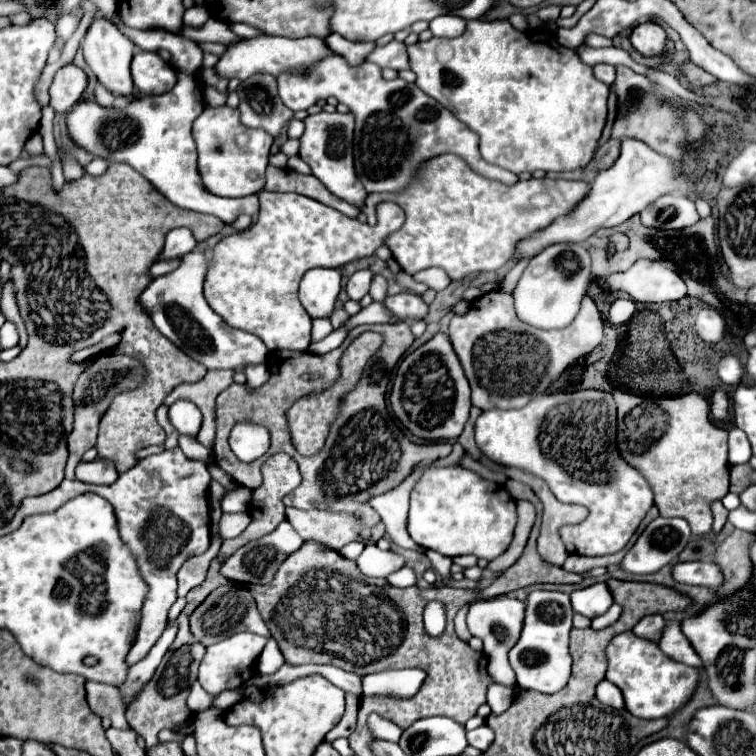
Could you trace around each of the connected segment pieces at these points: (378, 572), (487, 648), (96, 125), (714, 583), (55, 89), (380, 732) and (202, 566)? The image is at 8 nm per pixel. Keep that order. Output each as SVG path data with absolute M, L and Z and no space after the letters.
M369 543L355 561L365 577L387 577L389 573L403 567L401 555L397 555L393 551L381 551L373 543Z
M507 595L475 601L475 603L471 603L469 613L467 613L467 627L469 627L471 635L483 639L483 653L488 659L489 675L493 677L495 683L505 685L509 689L513 689L517 683L515 683L515 673L507 661L507 653L521 635L523 617L525 617L525 603Z
M179 73L177 85L157 97L141 97L123 109L105 109L93 101L81 101L67 117L69 135L85 149L93 149L97 157L129 163L139 171L163 197L173 205L197 213L209 213L225 223L239 215L259 213L259 197L247 195L237 199L217 197L209 193L197 173L197 149L191 137L191 125L203 111L203 83L193 75Z
M693 561L693 563L677 563L673 567L673 577L679 583L689 585L703 585L713 591L721 589L725 577L721 573L721 567L711 561Z
M69 63L69 65L61 67L55 73L53 85L49 89L51 107L57 113L69 111L81 99L85 89L87 89L87 75L75 63Z
M371 713L367 719L367 727L373 737L377 739L387 739L387 741L399 741L401 737L401 727L397 727L393 721L381 717L379 713Z
M211 535L211 545L205 553L201 555L195 555L195 557L189 557L183 567L179 569L177 573L177 579L179 579L179 587L177 587L177 597L185 597L193 587L201 585L205 581L205 573L209 569L209 563L211 559L219 553L219 547L221 547L221 537L217 535Z

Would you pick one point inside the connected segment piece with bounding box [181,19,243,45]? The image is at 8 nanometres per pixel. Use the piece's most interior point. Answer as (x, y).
(214, 31)

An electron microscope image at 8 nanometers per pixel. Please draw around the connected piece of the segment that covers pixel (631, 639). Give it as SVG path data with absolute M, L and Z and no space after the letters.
M623 631L621 635L613 637L613 641L609 641L605 649L605 655L609 663L607 679L621 689L625 697L625 709L629 709L629 713L633 713L635 717L665 717L687 703L695 689L697 671L693 667L669 659L657 643L639 639L637 635L633 635L633 631Z

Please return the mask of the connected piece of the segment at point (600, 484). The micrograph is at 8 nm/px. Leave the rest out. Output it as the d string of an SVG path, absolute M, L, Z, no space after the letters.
M575 391L575 393L555 393L535 397L523 409L491 409L483 411L475 423L475 443L491 461L503 467L515 467L525 473L531 473L543 479L551 493L561 503L577 503L589 509L585 521L577 525L563 525L559 529L559 537L569 553L575 555L609 555L623 549L639 523L643 521L645 513L653 505L653 493L649 483L637 469L625 465L621 455L617 453L617 445L613 445L617 435L615 427L615 405L613 395L605 391Z

